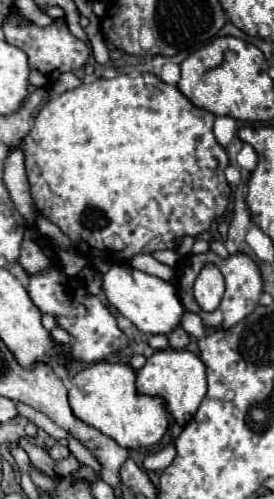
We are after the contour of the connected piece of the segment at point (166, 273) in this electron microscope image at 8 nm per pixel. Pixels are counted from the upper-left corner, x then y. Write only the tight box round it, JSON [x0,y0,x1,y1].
[130,254,174,282]

